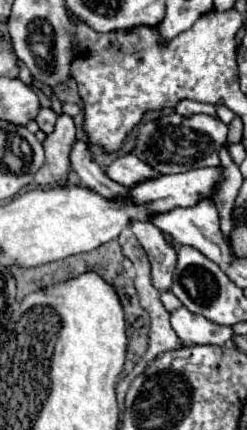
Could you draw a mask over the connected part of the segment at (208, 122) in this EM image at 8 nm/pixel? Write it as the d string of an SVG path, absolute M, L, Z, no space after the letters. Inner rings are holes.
M174 112L158 120L140 124L132 152L150 168L154 168L158 174L176 174L192 168L218 166L220 164L218 152L226 142L226 132L228 132L226 124L222 124L218 118L206 114L180 116Z

